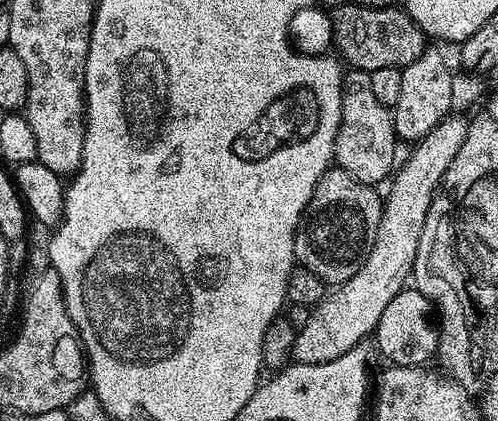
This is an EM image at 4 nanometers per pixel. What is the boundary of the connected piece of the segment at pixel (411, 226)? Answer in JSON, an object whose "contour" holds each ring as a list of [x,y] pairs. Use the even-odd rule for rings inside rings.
{"contour":[[[450,113],[443,121],[439,121],[431,133],[416,142],[414,147],[417,148],[410,153],[409,160],[396,168],[391,179],[393,188],[389,191],[389,199],[387,195],[381,208],[375,245],[367,261],[363,261],[355,277],[346,283],[336,284],[310,310],[307,325],[299,328],[297,340],[293,343],[292,358],[296,362],[315,365],[333,361],[335,357],[343,357],[343,353],[352,347],[362,346],[366,342],[365,338],[368,335],[370,338],[376,332],[379,317],[383,317],[383,309],[387,309],[391,297],[398,295],[410,282],[429,206],[433,204],[434,195],[441,189],[451,161],[455,161],[455,153],[459,153],[463,141],[467,141],[470,120],[457,114]]]}

